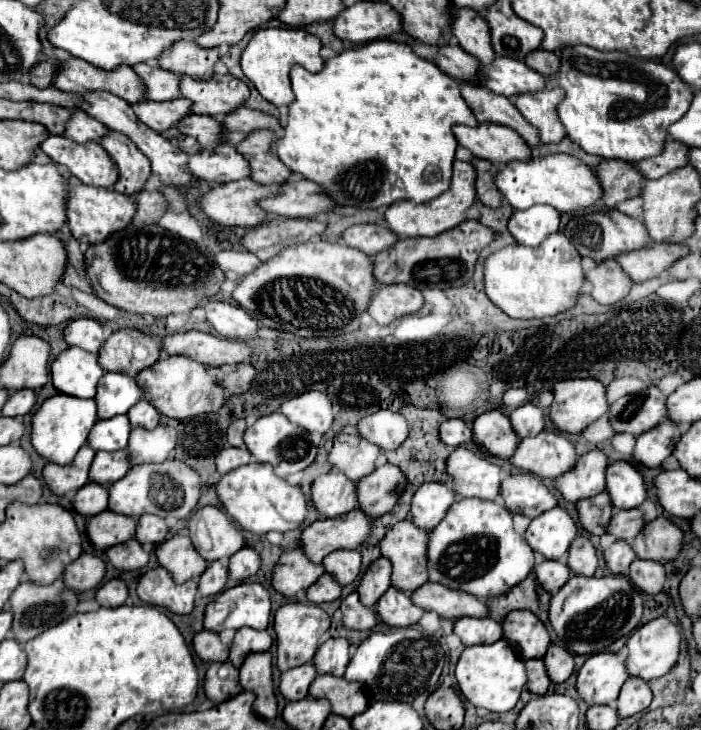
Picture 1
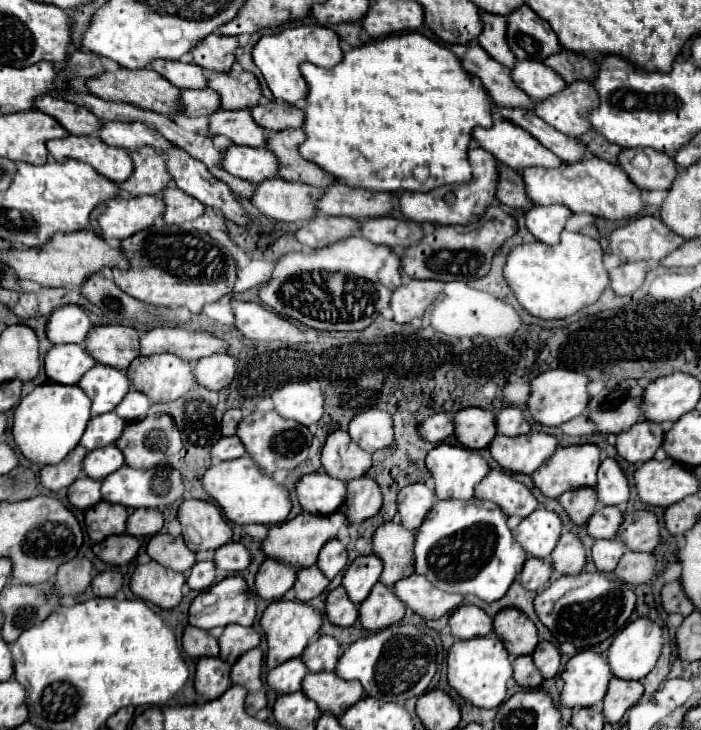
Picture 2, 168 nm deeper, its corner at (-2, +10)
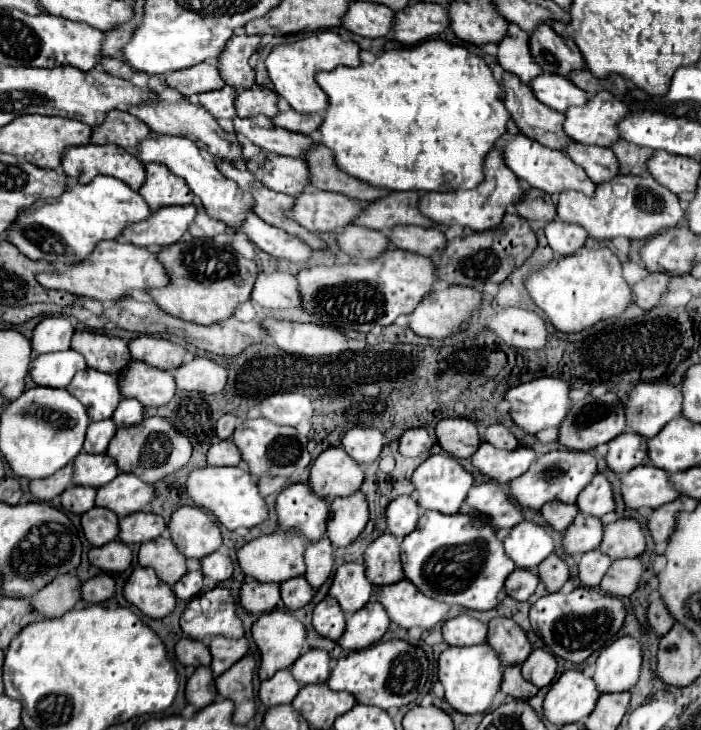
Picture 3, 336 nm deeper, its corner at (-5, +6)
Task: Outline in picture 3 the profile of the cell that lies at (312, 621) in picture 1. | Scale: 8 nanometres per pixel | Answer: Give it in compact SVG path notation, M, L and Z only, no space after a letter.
M279 608L273 610L273 612L261 614L259 620L253 624L251 632L253 632L255 644L261 650L261 666L259 666L259 678L261 680L271 678L281 668L293 666L293 662L301 656L303 646L307 642L307 630L305 630L305 626L293 614L289 614L287 610L279 610Z

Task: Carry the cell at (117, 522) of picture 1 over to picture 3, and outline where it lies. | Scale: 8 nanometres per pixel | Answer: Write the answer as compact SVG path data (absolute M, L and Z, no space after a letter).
M91 508L89 512L85 512L81 516L81 526L83 526L85 538L93 546L113 542L119 536L119 518L107 508Z

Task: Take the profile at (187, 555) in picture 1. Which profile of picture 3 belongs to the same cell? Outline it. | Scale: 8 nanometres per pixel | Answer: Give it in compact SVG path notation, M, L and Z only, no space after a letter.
M169 536L141 544L139 564L155 568L157 576L161 576L161 580L167 580L171 586L175 586L187 572L185 556L175 548Z

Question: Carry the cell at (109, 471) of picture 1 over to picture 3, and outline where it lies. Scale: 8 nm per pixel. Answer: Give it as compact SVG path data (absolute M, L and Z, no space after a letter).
M81 452L81 456L77 456L73 466L75 466L73 482L91 488L101 488L119 474L115 460L111 460L111 456L107 454L89 456L87 452Z

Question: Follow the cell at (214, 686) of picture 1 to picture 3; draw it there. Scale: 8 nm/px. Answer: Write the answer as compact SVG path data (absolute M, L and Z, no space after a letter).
M201 666L195 670L195 674L187 680L187 702L195 704L197 708L205 708L211 702L217 700L217 688L215 678L209 666Z

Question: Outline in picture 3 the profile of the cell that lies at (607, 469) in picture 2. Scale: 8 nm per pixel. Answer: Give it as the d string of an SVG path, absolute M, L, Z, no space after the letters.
M597 474L589 484L589 488L585 488L585 492L581 492L581 496L577 498L577 506L581 512L597 518L605 516L607 512L613 512L615 498L611 482L603 474Z

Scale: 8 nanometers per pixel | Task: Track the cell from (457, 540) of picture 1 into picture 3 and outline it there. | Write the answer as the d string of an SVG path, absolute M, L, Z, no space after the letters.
M425 510L417 528L403 538L401 562L405 578L421 588L425 596L471 610L495 608L499 594L505 590L507 576L515 570L513 560L505 554L503 542L489 522L467 514L447 516L435 510Z

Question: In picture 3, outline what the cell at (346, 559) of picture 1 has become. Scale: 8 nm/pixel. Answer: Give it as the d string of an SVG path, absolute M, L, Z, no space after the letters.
M327 536L307 548L305 564L305 578L309 580L309 584L313 584L313 588L321 588L333 570L333 546Z

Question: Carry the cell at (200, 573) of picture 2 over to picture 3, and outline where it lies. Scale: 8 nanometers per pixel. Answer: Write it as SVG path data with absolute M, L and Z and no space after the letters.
M201 570L187 572L187 574L173 586L177 598L181 598L181 600L191 600L191 598L195 598L195 596L201 592L201 588L203 588L203 572L201 572Z

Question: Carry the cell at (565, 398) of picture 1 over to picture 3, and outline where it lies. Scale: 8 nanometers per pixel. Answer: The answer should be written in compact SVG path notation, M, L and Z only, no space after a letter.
M543 376L543 378L535 378L531 382L519 384L511 390L507 390L505 398L511 402L511 418L513 422L523 428L529 434L537 434L539 430L545 428L553 428L559 426L565 416L571 410L571 396L569 396L571 388L565 380L561 378L551 378L551 376Z

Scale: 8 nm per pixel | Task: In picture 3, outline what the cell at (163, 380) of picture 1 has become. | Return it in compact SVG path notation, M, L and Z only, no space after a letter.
M131 362L119 374L121 394L137 398L145 408L165 406L175 396L175 376L171 370L153 368L145 362Z

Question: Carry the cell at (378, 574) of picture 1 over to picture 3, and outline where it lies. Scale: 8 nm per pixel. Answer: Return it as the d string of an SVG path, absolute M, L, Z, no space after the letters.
M349 562L337 568L329 596L337 598L345 614L353 614L369 602L373 584L365 576L363 562Z

